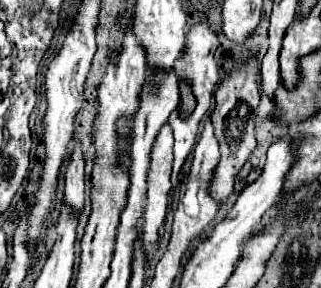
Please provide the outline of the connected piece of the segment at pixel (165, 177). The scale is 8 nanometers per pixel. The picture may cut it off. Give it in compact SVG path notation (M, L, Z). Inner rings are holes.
M163 125L163 129L157 135L157 141L151 151L151 167L147 175L147 203L145 203L145 215L143 215L143 247L149 253L157 251L157 229L161 227L165 213L167 213L167 193L171 189L171 147L173 147L173 135L171 127Z

